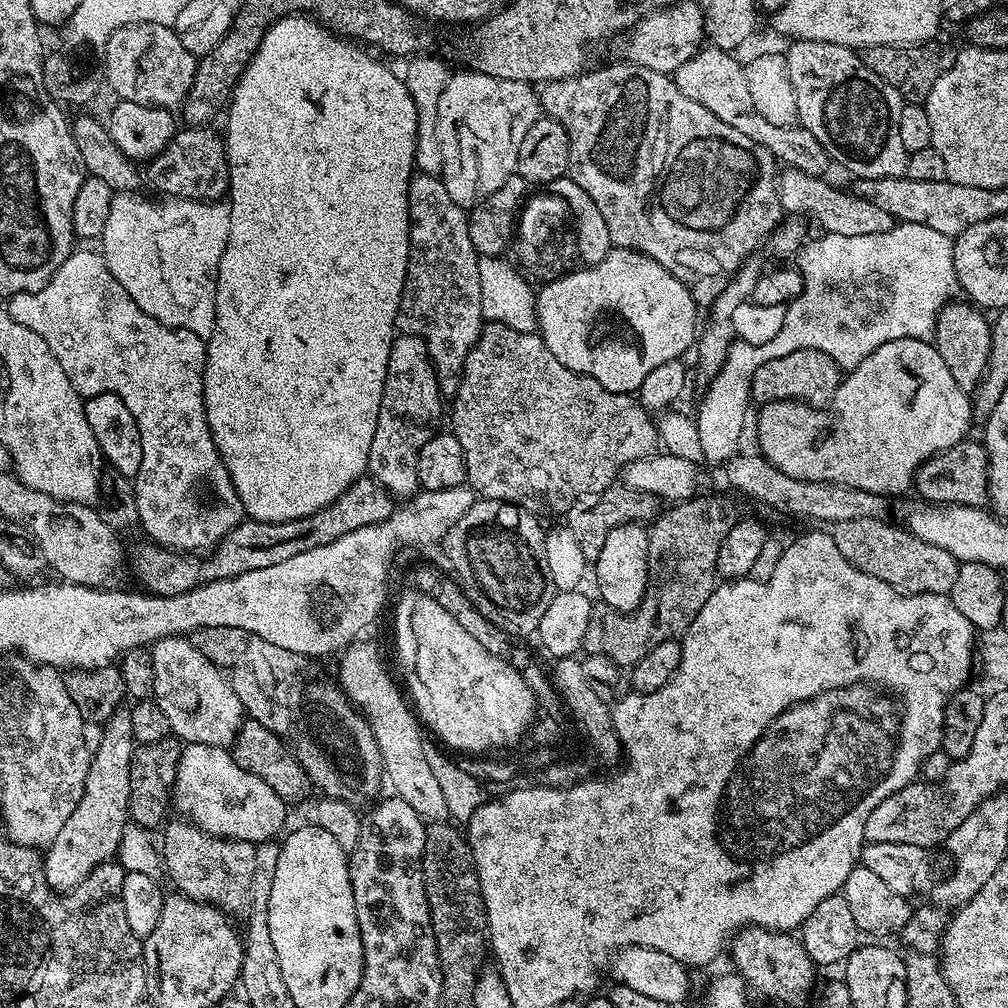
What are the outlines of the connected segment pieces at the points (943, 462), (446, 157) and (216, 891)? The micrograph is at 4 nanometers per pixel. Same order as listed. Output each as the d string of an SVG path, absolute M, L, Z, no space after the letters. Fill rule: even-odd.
M965 438L945 452L931 456L916 471L914 492L932 506L984 508L988 499L988 451L979 439Z
M460 70L457 74L449 75L445 89L438 101L437 138L441 147L441 170L446 190L450 190L450 198L458 202L458 206L471 210L478 202L490 198L506 178L516 171L518 162L518 146L522 146L522 138L526 138L526 130L534 126L534 122L542 115L540 98L537 89L530 84L517 80L494 78L490 74Z
M183 818L169 819L163 825L164 844L162 840L162 859L167 879L172 879L172 884L177 893L188 896L203 904L213 904L229 914L247 913L250 906L250 885L254 883L254 862L256 861L256 845L245 840L224 840L221 836L211 836L202 831L197 824L189 824Z

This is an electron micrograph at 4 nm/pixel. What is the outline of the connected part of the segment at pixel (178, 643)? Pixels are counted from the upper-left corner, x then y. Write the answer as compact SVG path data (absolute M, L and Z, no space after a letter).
M168 636L165 640L158 640L151 645L150 651L154 662L154 699L162 714L170 718L173 733L188 744L205 744L219 748L231 746L236 740L241 724L245 723L246 713L238 694L234 694L227 675L210 663L188 638Z

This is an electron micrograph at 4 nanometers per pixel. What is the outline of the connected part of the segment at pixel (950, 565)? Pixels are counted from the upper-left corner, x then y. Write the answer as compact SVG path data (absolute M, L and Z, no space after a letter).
M850 518L850 522L831 525L830 535L834 538L834 546L842 550L842 558L846 558L846 562L874 578L882 578L882 582L894 586L899 592L907 592L910 596L949 595L958 579L960 561L954 558L954 554L942 550L942 546L922 542L907 527L900 525L899 528L888 522L884 518Z

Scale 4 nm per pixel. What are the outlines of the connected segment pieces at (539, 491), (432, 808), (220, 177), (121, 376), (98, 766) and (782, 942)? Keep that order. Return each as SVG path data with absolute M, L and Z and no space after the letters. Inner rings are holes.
M488 322L480 329L480 337L476 339L466 358L466 366L460 376L460 388L451 401L450 416L451 412L450 430L458 438L466 458L467 487L471 488L477 497L517 504L519 508L525 508L527 512L535 512L540 518L545 518L544 516L563 517L568 509L574 507L577 502L599 496L601 492L617 483L618 477L623 473L627 464L638 462L638 458L655 456L661 447L657 421L653 419L648 409L641 406L635 395L627 392L611 392L606 390L606 386L602 386L602 382L581 372L570 371L566 366L562 366L562 362L558 362L558 358L554 358L554 354L550 354L546 342L535 331L519 332L504 324Z
M353 643L344 649L340 660L339 687L349 701L366 717L376 739L380 757L384 763L384 776L392 783L391 791L407 802L425 822L440 822L448 816L446 798L434 778L434 770L422 754L426 739L413 705L406 699L401 685L392 681L380 652L372 644ZM401 692L401 693L400 693ZM405 700L405 701L404 701ZM421 732L421 733L420 733Z
M184 126L177 131L176 135L172 137L172 141L166 146L166 150L162 150L154 159L147 161L146 167L143 169L142 176L152 188L157 188L157 193L163 194L168 198L175 198L178 200L202 200L205 202L220 202L227 197L228 194L228 159L224 153L224 142L219 131L211 132L213 129L208 126Z
M73 250L66 258L66 262L62 262L62 266L58 266L58 270L52 275L50 282L46 282L46 286L42 286L42 290L23 292L7 297L6 311L10 314L10 318L14 318L14 322L22 322L22 326L26 326L26 330L37 332L46 342L46 346L50 346L54 358L58 358L58 366L62 366L62 370L66 370L66 378L70 378L74 390L78 390L80 396L87 398L107 392L118 394L118 398L122 398L122 402L126 402L126 410L130 410L130 414L134 414L134 422L138 422L138 434L142 438L142 466L134 478L138 514L140 515L139 527L144 528L145 534L148 535L145 537L149 541L159 544L161 548L170 548L173 552L200 554L205 550L215 548L231 528L239 526L241 520L245 519L244 507L238 498L234 482L222 462L220 451L214 446L214 438L210 434L210 426L206 422L206 410L204 409L205 340L198 338L198 334L194 334L190 330L171 328L150 318L150 314L143 312L134 302L134 298L130 298L130 294L126 294L126 290L122 290L122 286L114 278L114 274L110 274L104 257L99 251Z
M121 706L102 725L104 733L94 744L82 798L74 806L74 814L66 818L66 826L58 830L58 838L43 853L44 877L48 887L57 894L78 887L98 865L109 863L122 842L122 830L130 823L130 758L138 746L132 736L131 717L131 707Z
M748 925L739 930L730 942L731 954L737 973L766 998L794 1006L802 1003L812 990L816 965L804 945L791 933L773 932L769 928Z

